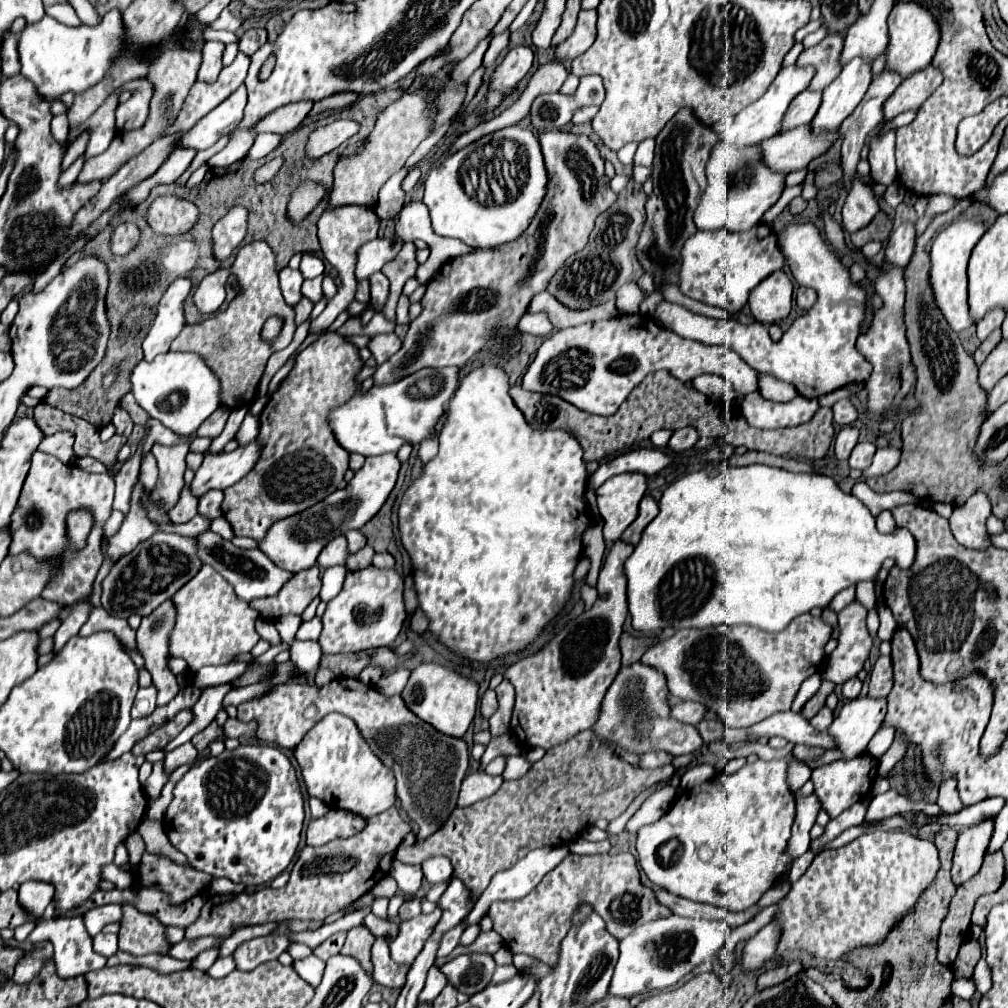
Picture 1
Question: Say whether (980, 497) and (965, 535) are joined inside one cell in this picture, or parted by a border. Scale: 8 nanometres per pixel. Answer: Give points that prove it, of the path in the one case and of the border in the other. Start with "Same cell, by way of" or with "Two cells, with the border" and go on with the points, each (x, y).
Same cell, by way of (965, 524)

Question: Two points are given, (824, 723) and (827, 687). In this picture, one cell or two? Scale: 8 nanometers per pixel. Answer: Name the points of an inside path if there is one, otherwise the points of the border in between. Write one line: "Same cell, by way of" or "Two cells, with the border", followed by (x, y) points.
Two cells, with the border (809, 720), (812, 719), (814, 715), (817, 715), (820, 712), (820, 709), (823, 709), (825, 706)

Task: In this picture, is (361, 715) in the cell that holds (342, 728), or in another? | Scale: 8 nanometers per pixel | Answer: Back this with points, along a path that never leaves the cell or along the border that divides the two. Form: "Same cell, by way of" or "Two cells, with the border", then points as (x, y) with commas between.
Two cells, with the border (315, 725), (326, 715), (339, 713), (341, 716), (349, 717), (349, 720), (356, 724), (357, 732), (360, 732), (360, 735), (368, 744)

